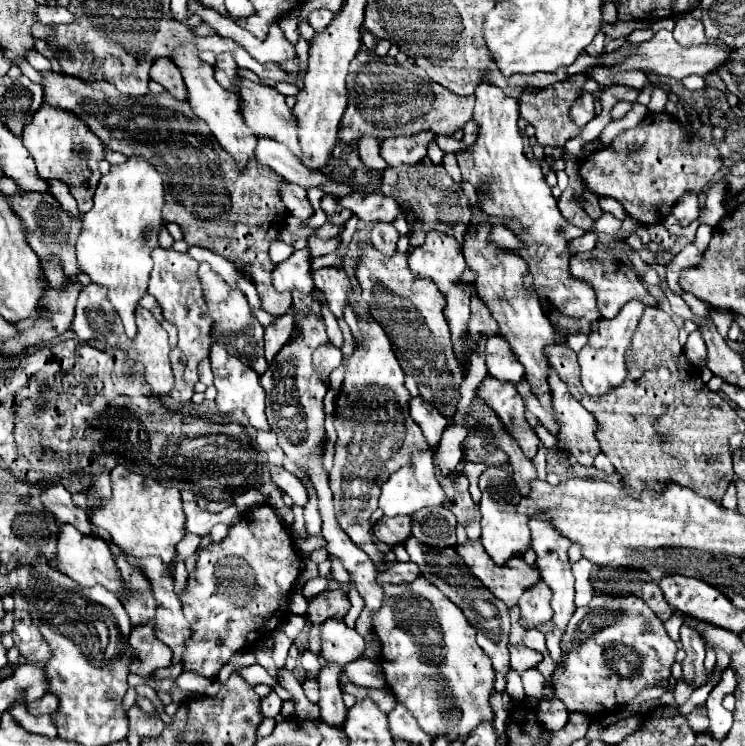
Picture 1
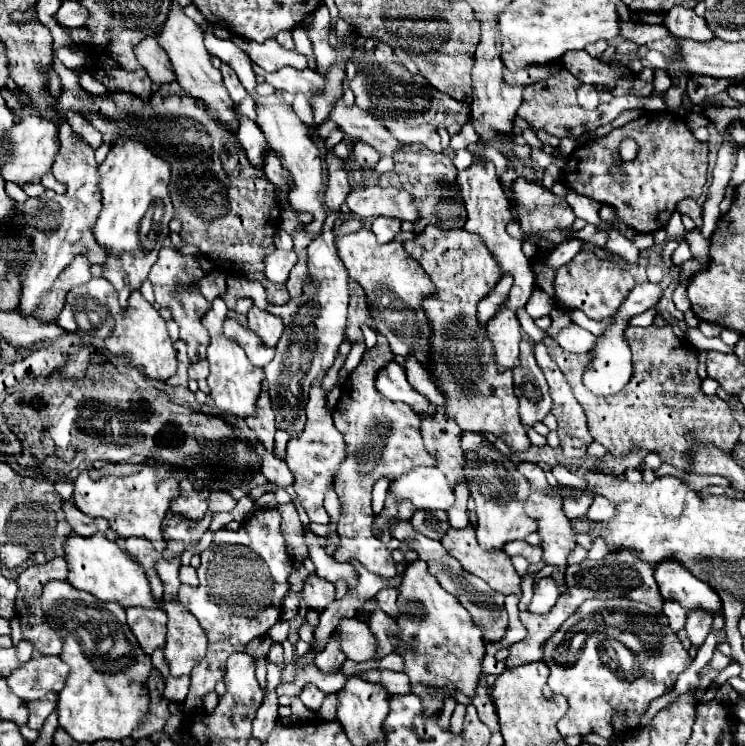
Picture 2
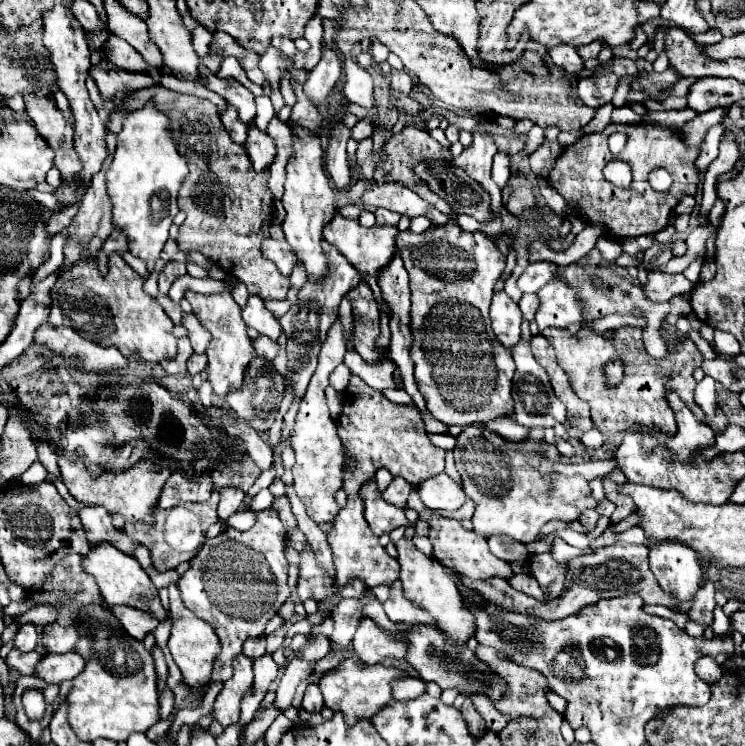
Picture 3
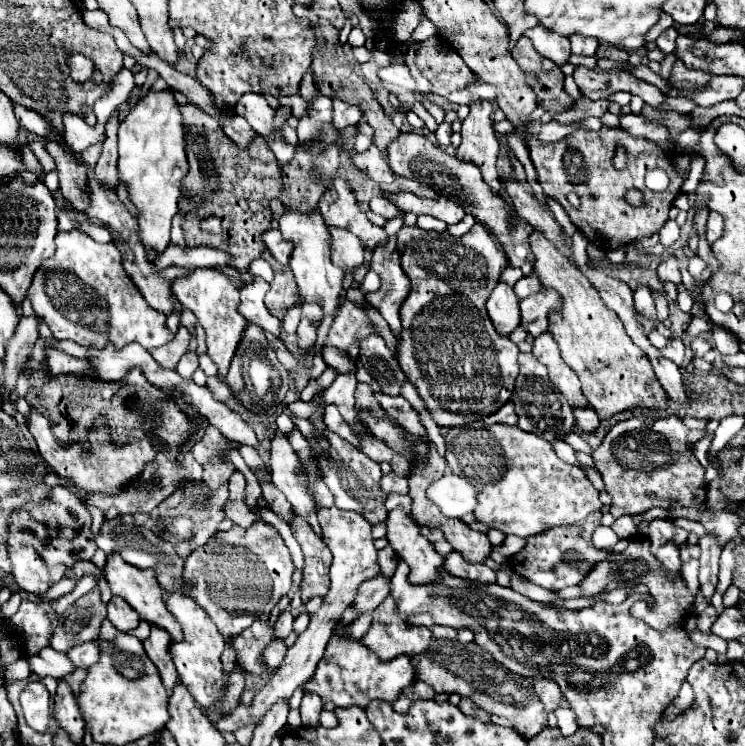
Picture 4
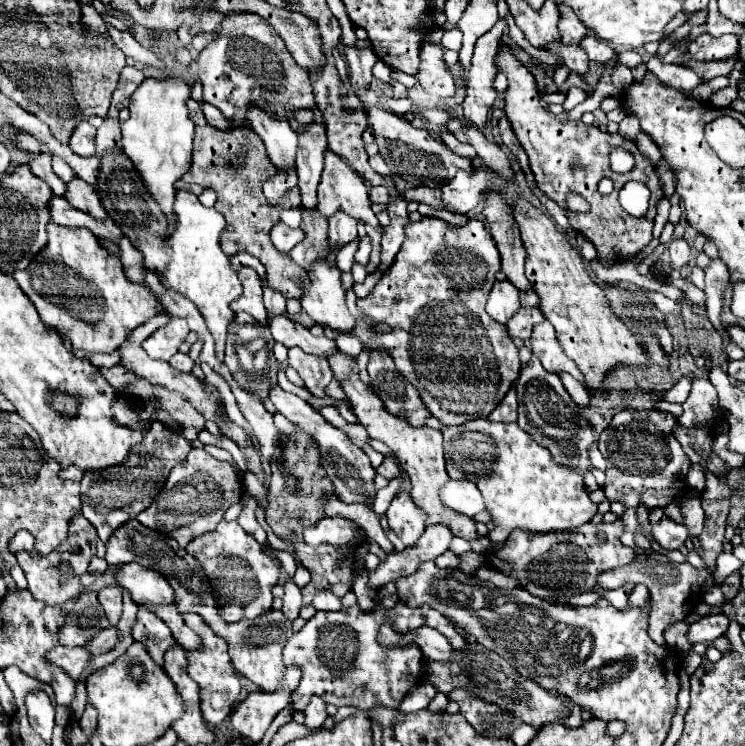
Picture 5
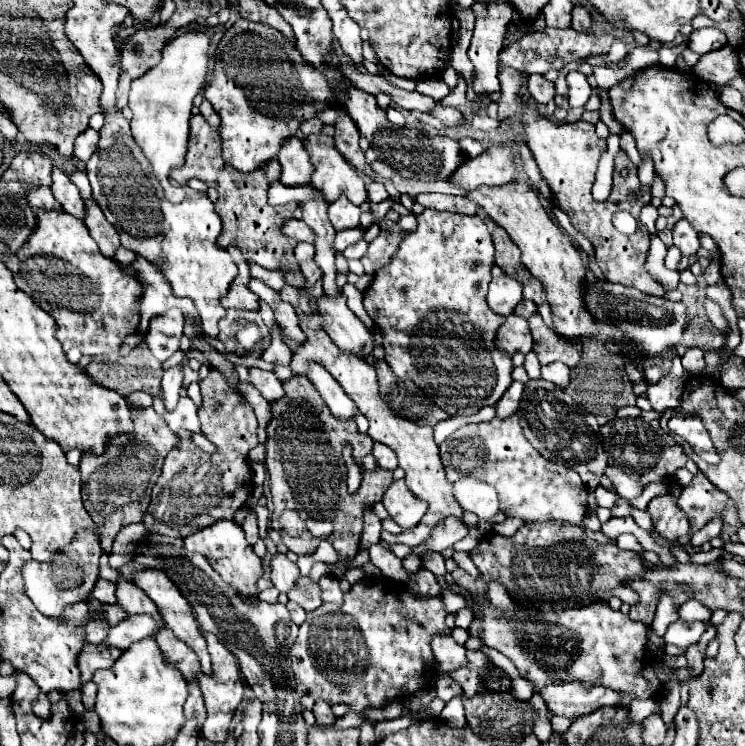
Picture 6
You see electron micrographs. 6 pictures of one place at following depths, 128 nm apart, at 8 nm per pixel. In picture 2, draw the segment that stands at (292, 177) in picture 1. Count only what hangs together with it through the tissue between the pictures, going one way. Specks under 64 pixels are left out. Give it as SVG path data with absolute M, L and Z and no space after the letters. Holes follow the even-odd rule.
M240 116L240 122L238 122L238 128L234 130L234 136L242 144L242 148L246 150L250 162L262 166L262 152L268 150L268 144L266 144L264 134L260 132L258 124L248 120L246 116Z

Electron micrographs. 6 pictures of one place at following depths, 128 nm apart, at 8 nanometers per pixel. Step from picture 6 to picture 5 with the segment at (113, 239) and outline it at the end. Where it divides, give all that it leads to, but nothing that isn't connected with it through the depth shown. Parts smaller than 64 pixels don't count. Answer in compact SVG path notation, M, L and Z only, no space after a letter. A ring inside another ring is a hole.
M72 180L72 182L68 184L66 200L68 200L76 210L82 210L82 212L94 216L96 220L106 220L106 218L108 218L104 206L102 206L100 200L98 200L96 190L94 190L88 182L84 182L84 180Z

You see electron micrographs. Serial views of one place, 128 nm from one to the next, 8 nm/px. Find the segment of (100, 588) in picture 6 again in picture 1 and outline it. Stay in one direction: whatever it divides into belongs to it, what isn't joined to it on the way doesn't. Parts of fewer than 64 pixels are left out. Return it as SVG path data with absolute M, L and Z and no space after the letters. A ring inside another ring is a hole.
M154 620L148 624L138 624L132 628L130 644L136 650L136 660L132 662L130 672L136 672L140 676L150 676L156 668L168 668L172 660L172 652L166 644L162 644L156 638Z

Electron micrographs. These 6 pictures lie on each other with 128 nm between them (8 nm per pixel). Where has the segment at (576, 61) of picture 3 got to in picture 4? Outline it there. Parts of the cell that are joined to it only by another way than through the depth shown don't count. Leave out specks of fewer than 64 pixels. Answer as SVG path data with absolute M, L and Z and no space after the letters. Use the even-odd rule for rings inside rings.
M538 24L532 30L526 30L524 36L532 40L534 48L544 58L554 60L556 64L564 64L568 60L568 56L570 56L570 42L568 42L568 38L564 38L562 34L556 34L552 30L548 30L548 28L544 28L542 24Z

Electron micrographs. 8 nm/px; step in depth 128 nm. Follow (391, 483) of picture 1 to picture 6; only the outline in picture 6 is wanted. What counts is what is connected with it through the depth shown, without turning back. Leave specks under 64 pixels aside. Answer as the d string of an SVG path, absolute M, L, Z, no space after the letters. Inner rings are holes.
M464 478L454 484L454 496L464 510L474 512L482 520L492 520L500 512L498 492L488 482Z

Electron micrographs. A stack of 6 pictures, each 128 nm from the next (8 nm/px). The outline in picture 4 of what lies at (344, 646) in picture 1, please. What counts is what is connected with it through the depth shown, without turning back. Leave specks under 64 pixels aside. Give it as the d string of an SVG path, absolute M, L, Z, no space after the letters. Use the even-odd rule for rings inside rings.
M388 598L372 612L374 620L364 634L364 644L382 660L392 660L400 654L424 654L434 636L426 626L408 626L396 612L396 602Z

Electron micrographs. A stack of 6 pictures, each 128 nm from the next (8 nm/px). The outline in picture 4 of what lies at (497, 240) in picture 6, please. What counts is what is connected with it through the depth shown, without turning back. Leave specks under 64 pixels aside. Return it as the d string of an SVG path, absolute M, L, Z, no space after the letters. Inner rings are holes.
M400 132L400 136L388 144L388 164L396 176L428 184L438 194L452 196L454 200L464 202L466 212L476 216L480 224L494 226L493 234L502 244L508 264L512 268L520 268L524 276L532 272L532 252L528 244L528 234L532 232L532 226L518 218L516 210L482 180L482 174L476 164L448 154L446 150L438 148L430 138L416 132Z

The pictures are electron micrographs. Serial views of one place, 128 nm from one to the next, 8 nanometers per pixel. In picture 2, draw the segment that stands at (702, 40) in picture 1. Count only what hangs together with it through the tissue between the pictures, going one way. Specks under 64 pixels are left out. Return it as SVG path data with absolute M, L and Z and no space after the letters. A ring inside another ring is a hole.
M674 6L664 14L664 26L680 36L680 38L690 38L690 40L712 40L714 34L706 26L704 18L698 18L694 10L688 10L684 6Z

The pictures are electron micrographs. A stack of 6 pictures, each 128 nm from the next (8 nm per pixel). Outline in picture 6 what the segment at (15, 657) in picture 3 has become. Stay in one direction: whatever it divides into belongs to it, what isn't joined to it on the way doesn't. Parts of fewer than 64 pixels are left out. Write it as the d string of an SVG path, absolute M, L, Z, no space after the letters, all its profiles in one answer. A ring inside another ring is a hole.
M86 644L84 652L80 652L80 672L82 672L82 682L92 680L94 672L100 668L110 668L118 658L122 650L106 644Z

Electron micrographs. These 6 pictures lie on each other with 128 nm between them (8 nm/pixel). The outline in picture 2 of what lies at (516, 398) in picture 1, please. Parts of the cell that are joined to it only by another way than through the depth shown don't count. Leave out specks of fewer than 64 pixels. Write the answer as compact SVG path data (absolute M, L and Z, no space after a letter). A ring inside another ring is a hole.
M432 224L412 240L404 242L404 248L420 262L436 288L430 298L422 300L422 310L434 332L430 336L430 374L446 398L446 418L454 420L464 432L492 432L506 440L512 450L526 450L530 440L526 436L526 428L520 424L512 372L498 372L494 348L476 314L478 302L500 280L500 266L496 258L478 234L442 230ZM482 360L488 364L482 364Z

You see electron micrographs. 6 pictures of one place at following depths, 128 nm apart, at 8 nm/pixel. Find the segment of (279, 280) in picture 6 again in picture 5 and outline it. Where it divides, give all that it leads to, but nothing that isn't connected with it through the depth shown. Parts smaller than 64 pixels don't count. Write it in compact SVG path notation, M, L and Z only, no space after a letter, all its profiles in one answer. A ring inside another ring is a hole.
M238 252L238 254L234 254L234 256L230 256L230 262L232 262L232 268L234 270L238 270L240 266L250 266L250 268L254 268L258 274L260 274L260 280L262 280L262 284L266 284L266 274L264 274L264 266L254 258L254 256L250 256L248 252Z

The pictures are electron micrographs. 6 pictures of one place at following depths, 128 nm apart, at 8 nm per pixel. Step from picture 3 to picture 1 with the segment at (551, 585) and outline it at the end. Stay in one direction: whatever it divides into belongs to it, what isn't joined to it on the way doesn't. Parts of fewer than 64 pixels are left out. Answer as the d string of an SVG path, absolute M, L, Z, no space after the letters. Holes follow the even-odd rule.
M544 580L530 586L522 594L518 606L520 606L522 618L528 622L528 626L538 626L552 618L550 600L552 600L552 590L548 588L548 584L544 584Z

